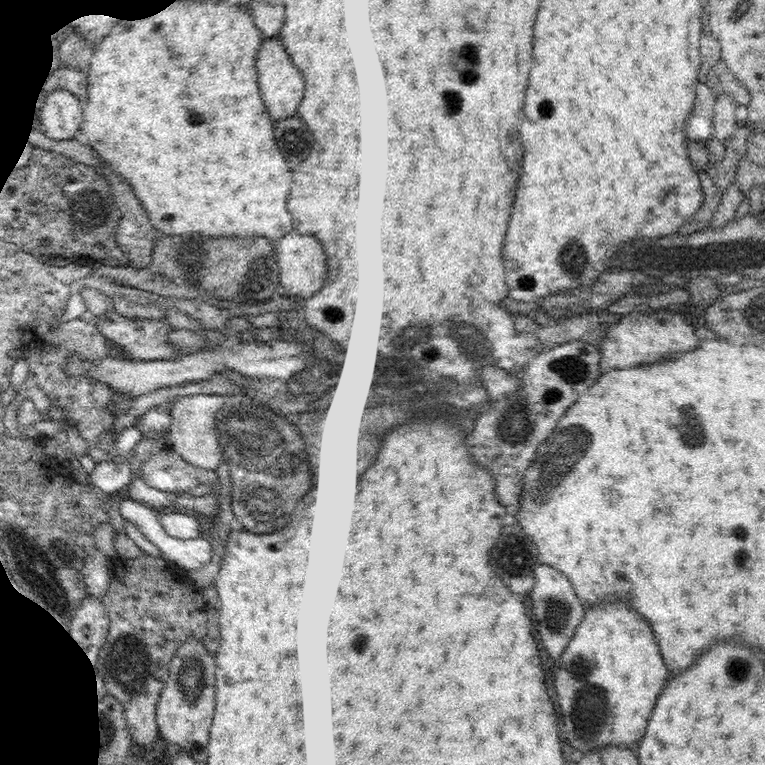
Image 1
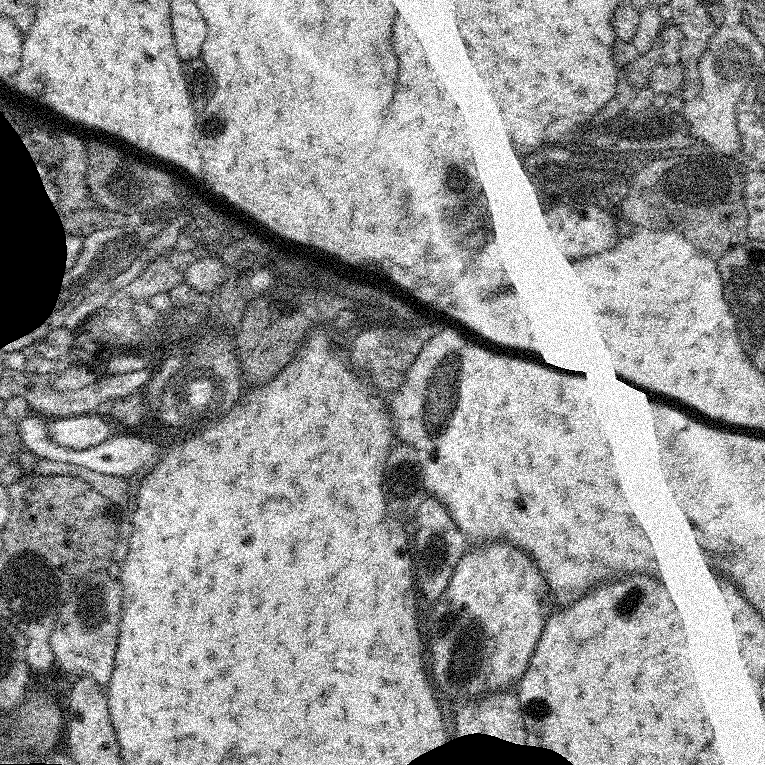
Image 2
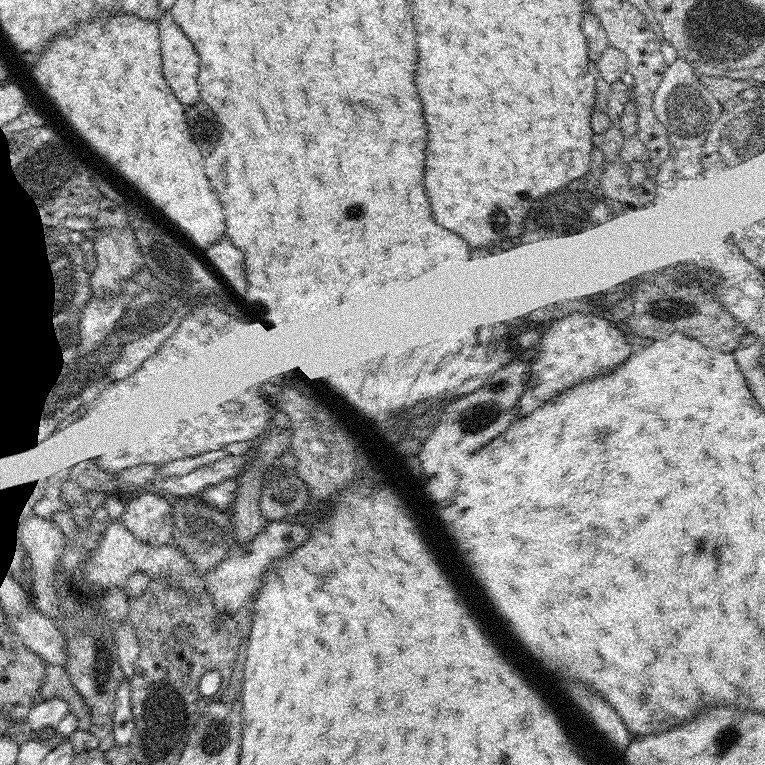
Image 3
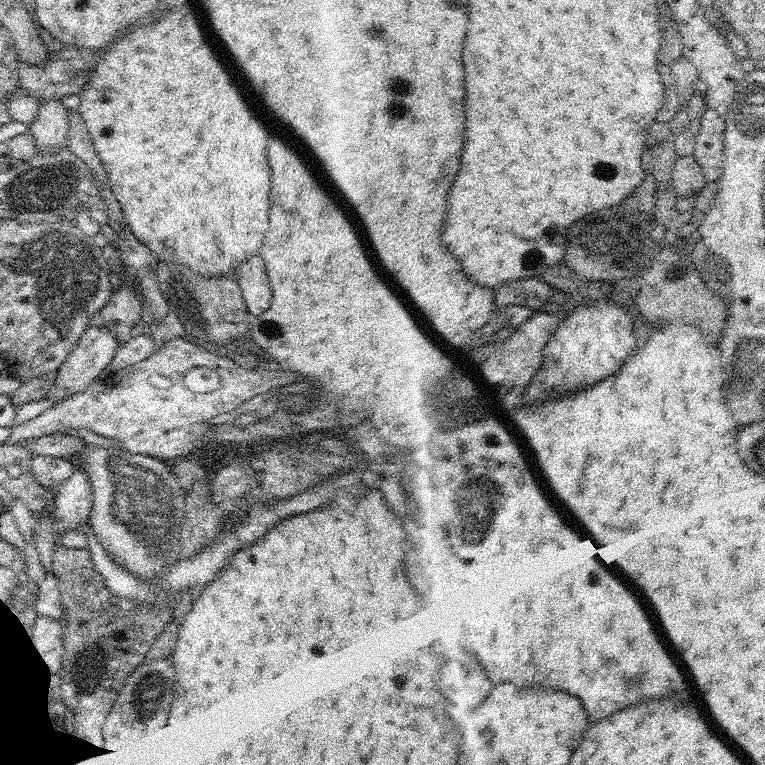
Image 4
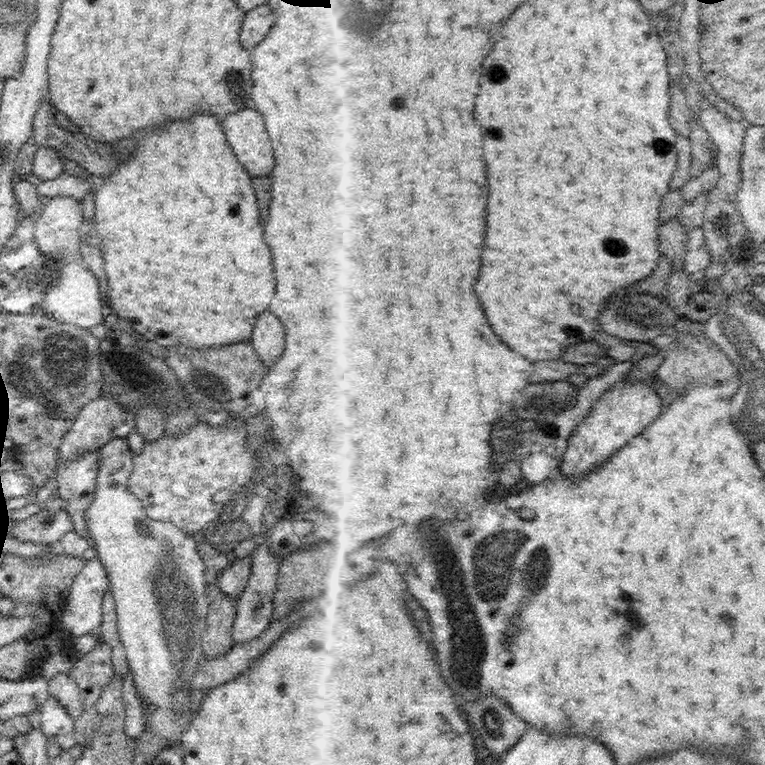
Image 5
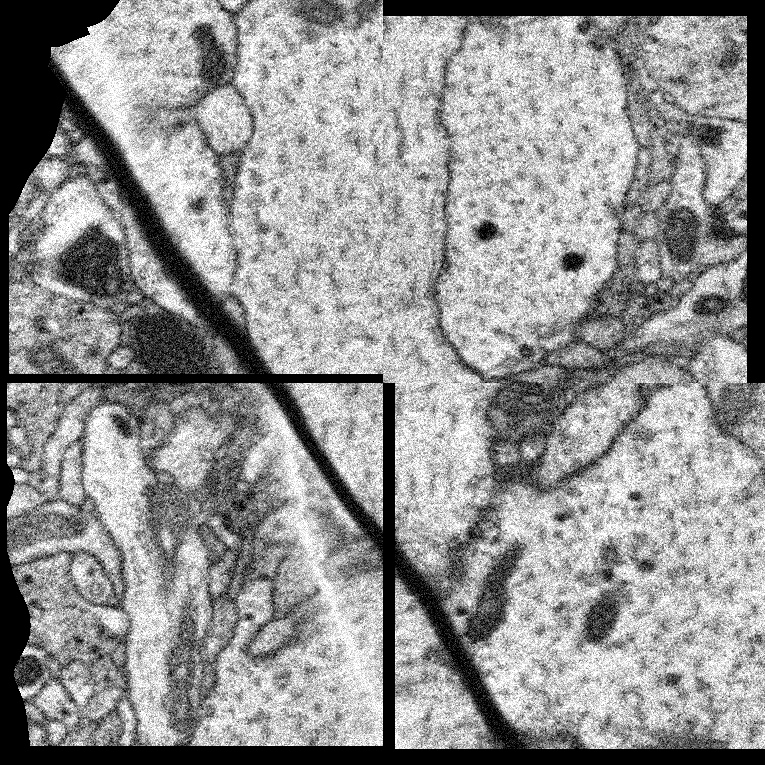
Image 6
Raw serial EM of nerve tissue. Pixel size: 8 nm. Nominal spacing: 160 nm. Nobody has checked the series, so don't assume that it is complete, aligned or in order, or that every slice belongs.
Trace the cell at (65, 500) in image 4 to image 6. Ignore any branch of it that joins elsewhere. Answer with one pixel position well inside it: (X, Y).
(91, 581)

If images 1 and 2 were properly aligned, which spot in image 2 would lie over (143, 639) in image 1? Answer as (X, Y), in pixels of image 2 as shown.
(41, 548)

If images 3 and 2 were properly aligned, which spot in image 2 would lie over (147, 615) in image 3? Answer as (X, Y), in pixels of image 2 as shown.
(25, 508)

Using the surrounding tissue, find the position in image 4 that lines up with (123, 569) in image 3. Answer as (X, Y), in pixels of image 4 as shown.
(59, 518)

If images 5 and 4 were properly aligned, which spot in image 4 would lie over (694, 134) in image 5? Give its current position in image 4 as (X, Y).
(686, 81)

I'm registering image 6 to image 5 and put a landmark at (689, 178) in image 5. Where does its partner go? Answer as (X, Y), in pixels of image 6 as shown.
(644, 173)

